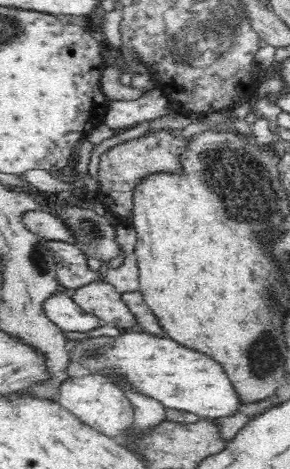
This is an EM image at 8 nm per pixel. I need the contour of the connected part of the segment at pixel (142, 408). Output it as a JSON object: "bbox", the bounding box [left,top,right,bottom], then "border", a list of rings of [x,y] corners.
{"bbox":[118,382,166,432],"border":[[[123,382],[122,384],[118,384],[118,386],[124,390],[126,397],[132,401],[135,413],[132,426],[137,432],[144,432],[150,426],[156,426],[156,424],[160,424],[160,422],[166,420],[165,407],[160,405],[159,402],[151,400],[151,398],[146,396],[141,396],[141,394],[135,394]]]}

